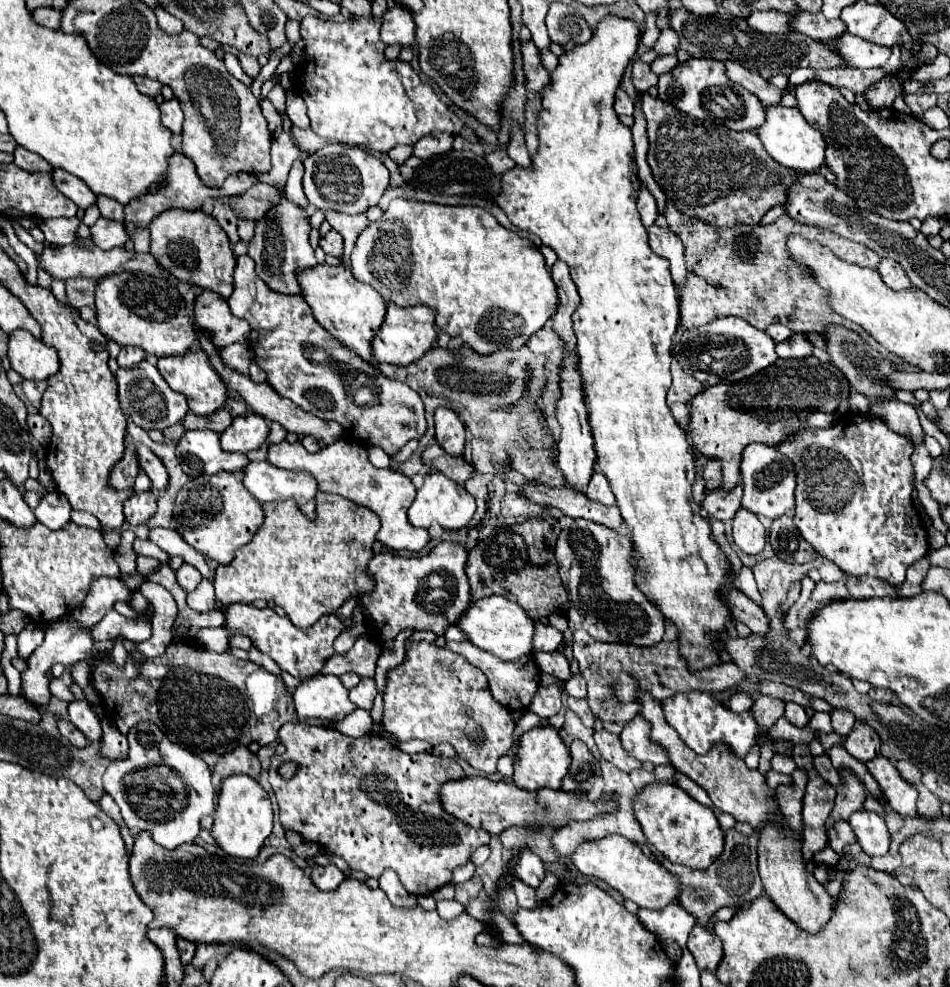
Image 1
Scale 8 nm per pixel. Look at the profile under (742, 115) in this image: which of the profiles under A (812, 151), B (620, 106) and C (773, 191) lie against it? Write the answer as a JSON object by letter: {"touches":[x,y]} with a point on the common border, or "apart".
{"A":{"touches":[764,119]},"B":"apart","C":{"touches":[703,119]}}

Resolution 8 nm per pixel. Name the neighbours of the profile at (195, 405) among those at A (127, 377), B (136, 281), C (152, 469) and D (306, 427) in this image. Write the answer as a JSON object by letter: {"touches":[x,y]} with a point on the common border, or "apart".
{"A":{"touches":[173,389]},"B":{"touches":[174,355]},"C":"apart","D":{"touches":[216,372]}}

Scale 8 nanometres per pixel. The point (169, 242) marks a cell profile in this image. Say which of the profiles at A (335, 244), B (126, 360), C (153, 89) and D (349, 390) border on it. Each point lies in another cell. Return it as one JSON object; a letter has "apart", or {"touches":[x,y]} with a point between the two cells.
{"A":"apart","B":"apart","C":"apart","D":{"touches":[232,280]}}

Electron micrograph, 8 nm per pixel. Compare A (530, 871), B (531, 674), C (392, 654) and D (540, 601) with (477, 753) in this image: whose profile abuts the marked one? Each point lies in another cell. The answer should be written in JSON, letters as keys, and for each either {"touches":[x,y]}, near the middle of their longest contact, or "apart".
{"A":"apart","B":{"touches":[483,673]},"C":{"touches":[391,668]},"D":"apart"}

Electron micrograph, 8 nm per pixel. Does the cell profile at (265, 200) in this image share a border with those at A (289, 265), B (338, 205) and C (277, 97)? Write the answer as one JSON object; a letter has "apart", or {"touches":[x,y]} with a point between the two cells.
{"A":{"touches":[270,209]},"B":"apart","C":"apart"}

